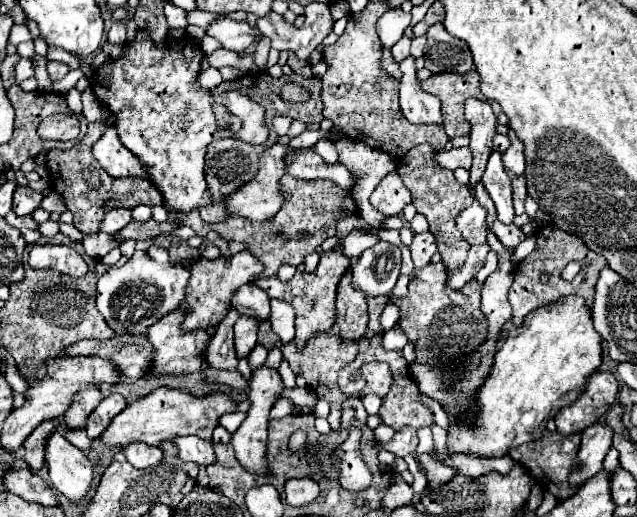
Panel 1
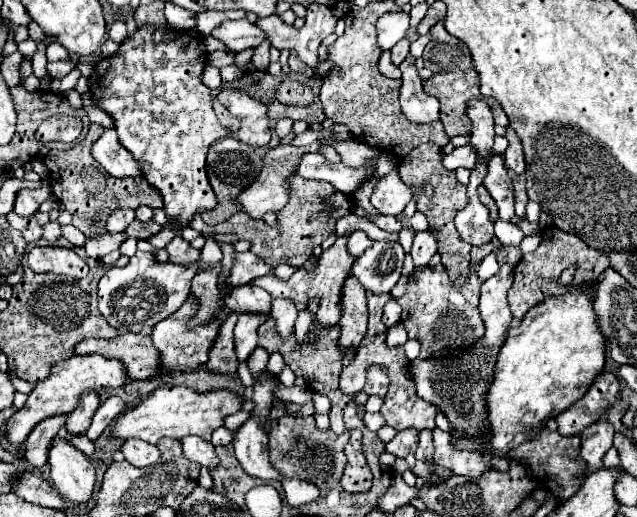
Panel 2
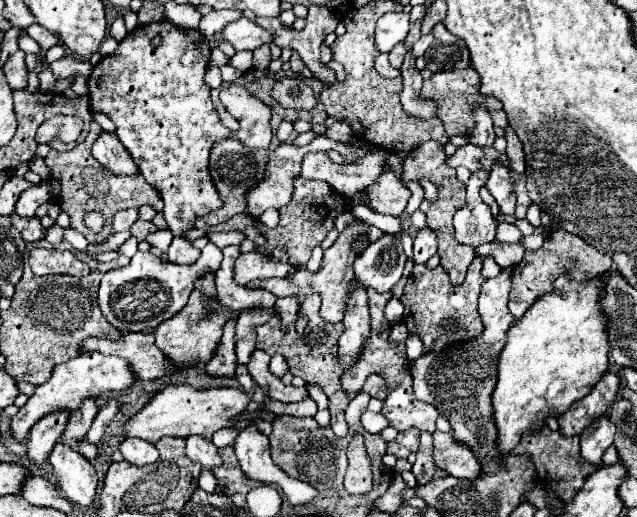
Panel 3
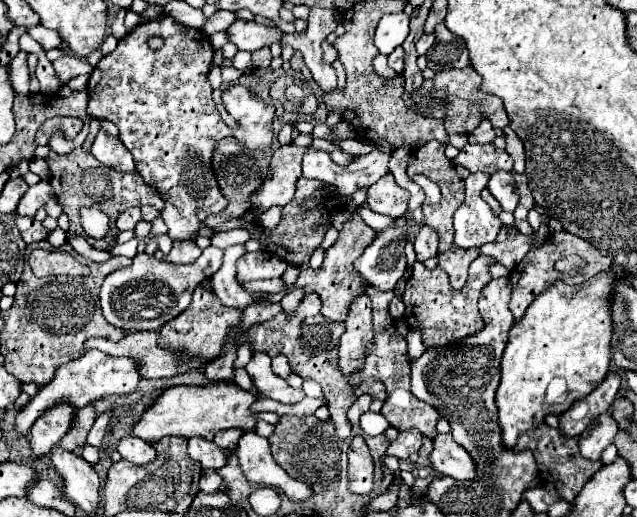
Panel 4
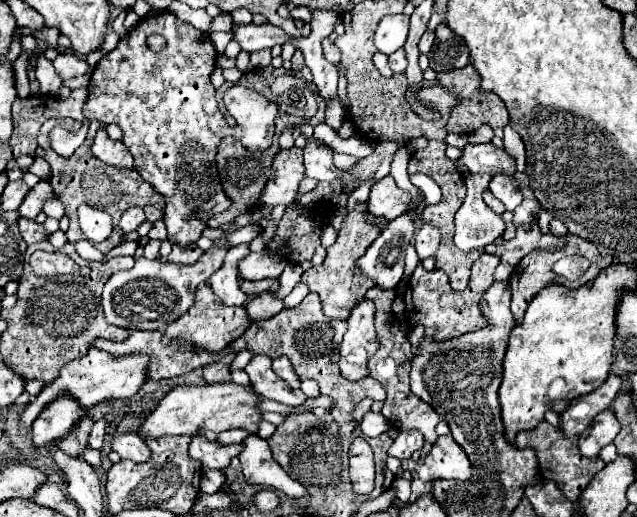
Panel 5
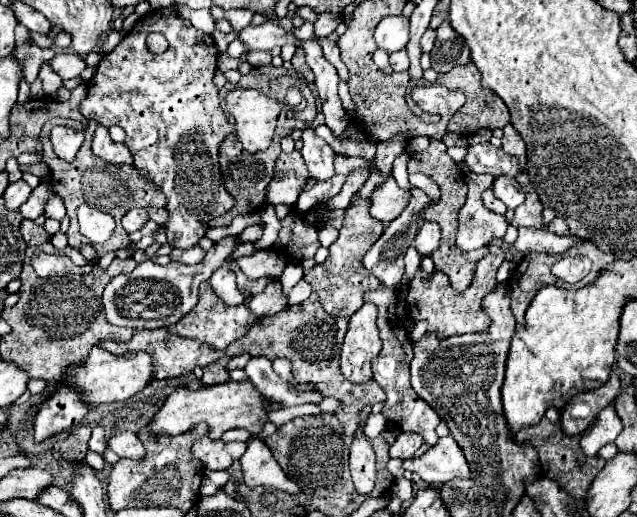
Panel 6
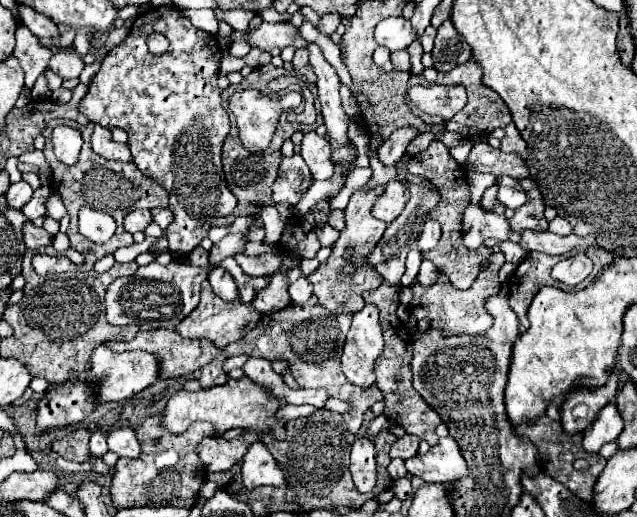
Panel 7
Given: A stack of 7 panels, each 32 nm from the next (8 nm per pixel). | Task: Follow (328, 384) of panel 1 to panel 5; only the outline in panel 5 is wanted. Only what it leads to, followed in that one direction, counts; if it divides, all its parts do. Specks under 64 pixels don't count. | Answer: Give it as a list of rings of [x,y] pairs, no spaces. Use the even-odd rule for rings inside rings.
[[[312,292],[308,294],[296,308],[292,310],[282,310],[270,320],[262,320],[252,324],[236,342],[232,342],[232,350],[238,352],[242,348],[252,350],[254,354],[266,354],[270,358],[278,356],[288,356],[292,362],[294,372],[300,376],[300,380],[312,378],[320,384],[320,392],[328,398],[332,398],[332,408],[330,414],[334,422],[338,424],[339,435],[350,437],[355,428],[356,422],[352,417],[352,408],[364,398],[372,396],[372,400],[384,400],[380,398],[378,384],[376,388],[370,390],[370,384],[354,384],[346,380],[340,370],[338,370],[338,348],[342,342],[342,336],[346,332],[346,322],[344,320],[330,320],[322,314],[320,298]]]

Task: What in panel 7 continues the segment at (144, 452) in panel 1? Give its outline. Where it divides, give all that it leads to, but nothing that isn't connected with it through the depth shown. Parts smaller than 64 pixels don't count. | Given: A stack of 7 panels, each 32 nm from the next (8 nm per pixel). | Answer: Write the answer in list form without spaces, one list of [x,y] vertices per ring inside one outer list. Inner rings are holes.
[[[130,428],[112,430],[108,436],[108,448],[124,458],[138,458],[142,452],[140,442],[138,442],[134,430],[130,430]]]

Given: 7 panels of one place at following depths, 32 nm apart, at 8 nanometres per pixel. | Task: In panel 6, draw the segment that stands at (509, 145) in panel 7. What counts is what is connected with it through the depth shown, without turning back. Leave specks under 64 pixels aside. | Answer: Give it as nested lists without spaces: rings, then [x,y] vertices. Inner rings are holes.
[[[512,124],[504,127],[504,136],[502,136],[502,150],[506,154],[512,154],[518,158],[520,169],[525,170],[527,163],[526,144],[522,140],[520,134],[515,130]]]

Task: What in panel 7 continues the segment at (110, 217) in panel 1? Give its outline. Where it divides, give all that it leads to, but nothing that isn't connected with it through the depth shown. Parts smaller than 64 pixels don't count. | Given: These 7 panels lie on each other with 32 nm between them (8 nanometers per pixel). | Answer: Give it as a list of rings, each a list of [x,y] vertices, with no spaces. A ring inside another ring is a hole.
[[[132,210],[132,212],[124,218],[124,230],[130,232],[130,234],[134,234],[134,232],[144,230],[150,222],[152,222],[150,210]]]

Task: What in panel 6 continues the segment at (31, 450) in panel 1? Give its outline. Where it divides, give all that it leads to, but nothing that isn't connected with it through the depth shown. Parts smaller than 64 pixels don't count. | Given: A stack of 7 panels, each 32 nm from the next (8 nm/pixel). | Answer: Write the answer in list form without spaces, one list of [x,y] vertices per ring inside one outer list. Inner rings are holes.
[[[60,388],[48,398],[34,418],[34,440],[40,444],[60,432],[78,426],[88,414],[88,406],[80,400],[80,394],[72,388]]]

